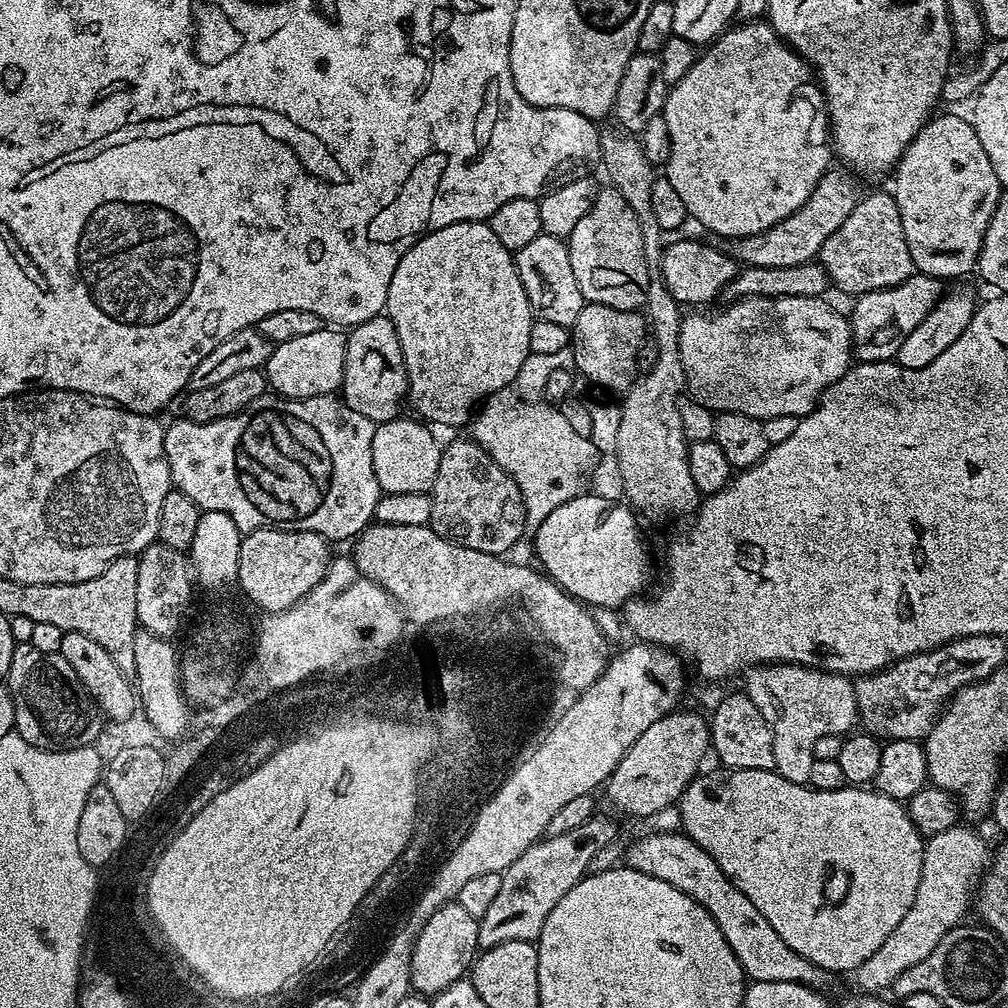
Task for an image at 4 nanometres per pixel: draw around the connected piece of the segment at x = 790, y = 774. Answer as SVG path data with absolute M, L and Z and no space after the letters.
M758 664L747 669L744 678L743 691L750 702L758 706L758 714L766 718L772 731L774 771L795 784L808 784L810 766L816 761L814 742L818 742L818 738L826 738L826 734L843 737L857 727L855 683L849 677L837 676L835 672L821 672L819 668L807 668L801 664Z

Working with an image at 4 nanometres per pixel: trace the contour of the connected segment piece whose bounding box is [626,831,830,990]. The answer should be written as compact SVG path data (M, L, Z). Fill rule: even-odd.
M683 831L678 832L653 832L641 835L641 840L636 840L628 848L627 867L638 870L642 874L650 874L650 878L662 878L662 882L670 882L682 894L694 898L698 906L702 906L718 922L718 930L722 930L722 938L734 950L734 958L742 966L745 977L749 981L758 982L798 982L807 988L823 989L824 983L830 980L829 973L811 964L798 950L790 950L782 938L778 938L774 926L766 922L766 917L722 874L718 862L698 846L698 842L691 840Z

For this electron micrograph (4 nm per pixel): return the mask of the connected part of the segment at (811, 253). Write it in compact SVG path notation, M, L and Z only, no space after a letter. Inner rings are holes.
M829 167L828 172L814 186L814 194L790 218L782 218L770 230L762 234L747 236L745 240L735 241L730 248L731 255L744 266L802 266L813 263L822 250L822 242L850 218L858 199L856 179L853 173L841 167Z

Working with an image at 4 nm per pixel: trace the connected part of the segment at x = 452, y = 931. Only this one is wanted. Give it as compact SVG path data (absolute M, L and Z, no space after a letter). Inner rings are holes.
M453 902L439 908L416 935L412 951L412 988L420 994L435 994L465 979L480 948L479 929L479 919L466 914L460 904Z

